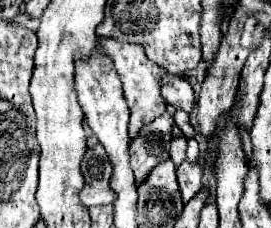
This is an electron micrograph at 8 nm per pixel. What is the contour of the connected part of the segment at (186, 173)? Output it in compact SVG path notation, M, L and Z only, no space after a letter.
M181 163L177 167L177 181L179 181L179 189L183 195L183 203L187 203L189 199L193 199L199 189L203 187L203 169L199 163Z

